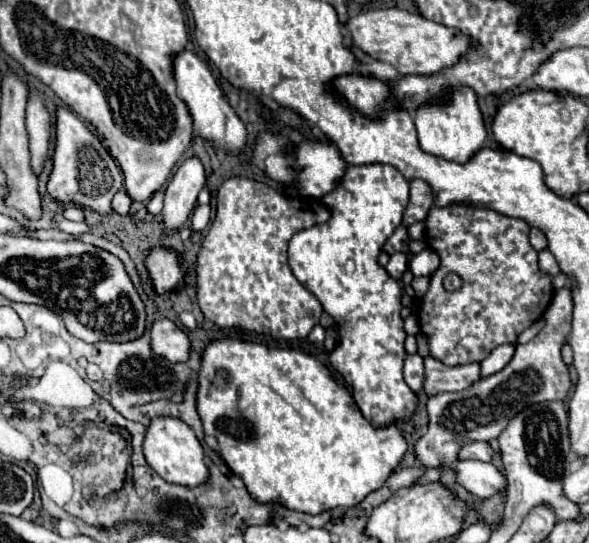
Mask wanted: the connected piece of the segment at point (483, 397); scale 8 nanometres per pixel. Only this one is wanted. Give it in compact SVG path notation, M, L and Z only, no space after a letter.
M551 312L545 320L545 328L531 338L527 344L517 344L513 360L493 376L481 378L469 390L463 392L445 392L429 398L429 430L415 444L415 456L425 466L451 466L457 460L457 452L463 444L475 440L497 438L511 418L523 408L547 402L547 400L565 400L571 388L569 370L561 360L561 346L571 332L567 314Z

